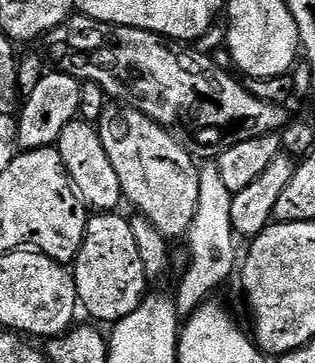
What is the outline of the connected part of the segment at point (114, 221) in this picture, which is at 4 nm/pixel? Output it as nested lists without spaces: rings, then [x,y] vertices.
[[[96,213],[86,225],[84,240],[74,260],[74,278],[76,281],[76,297],[81,308],[84,307],[101,324],[115,325],[118,320],[125,319],[143,301],[150,287],[150,280],[142,269],[142,256],[138,253],[138,244],[134,241],[131,222],[123,219],[120,213]]]

